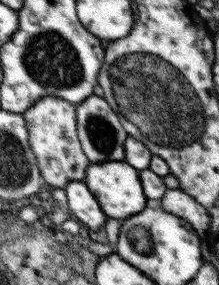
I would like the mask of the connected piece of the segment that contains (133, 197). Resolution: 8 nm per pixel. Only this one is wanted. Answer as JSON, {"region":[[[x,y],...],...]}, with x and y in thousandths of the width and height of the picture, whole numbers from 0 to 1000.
{"region":[[[484,565],[475,572],[416,572],[384,639],[443,688],[461,733],[502,768],[566,772],[612,747],[644,744],[667,726],[676,691],[648,649],[639,600],[589,579],[575,565]]]}

